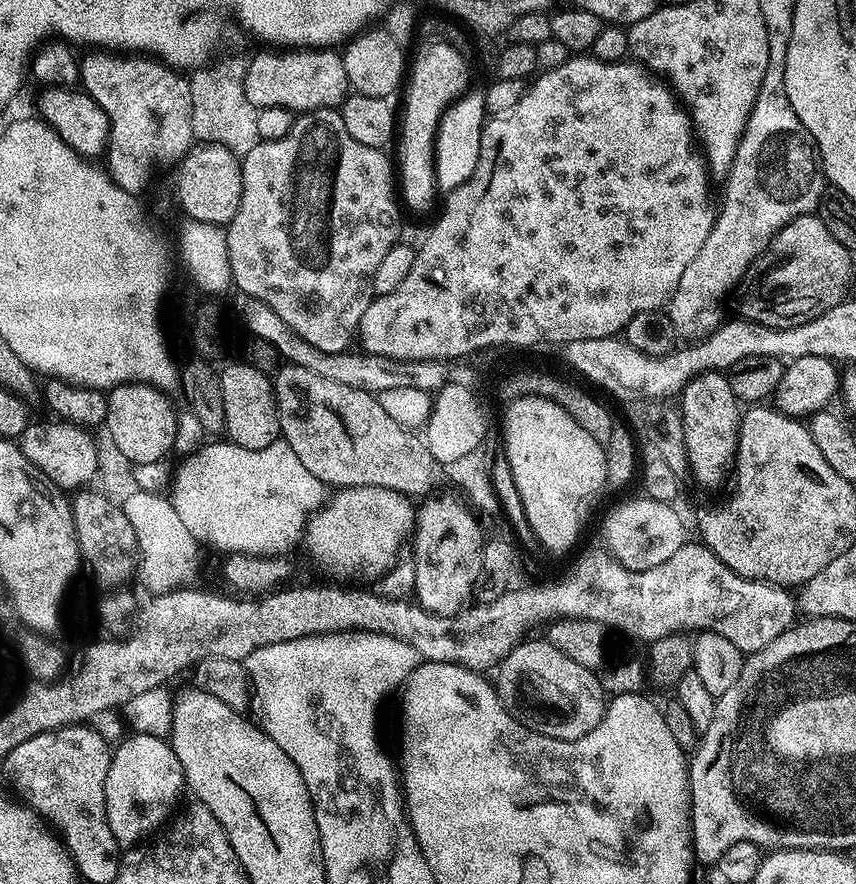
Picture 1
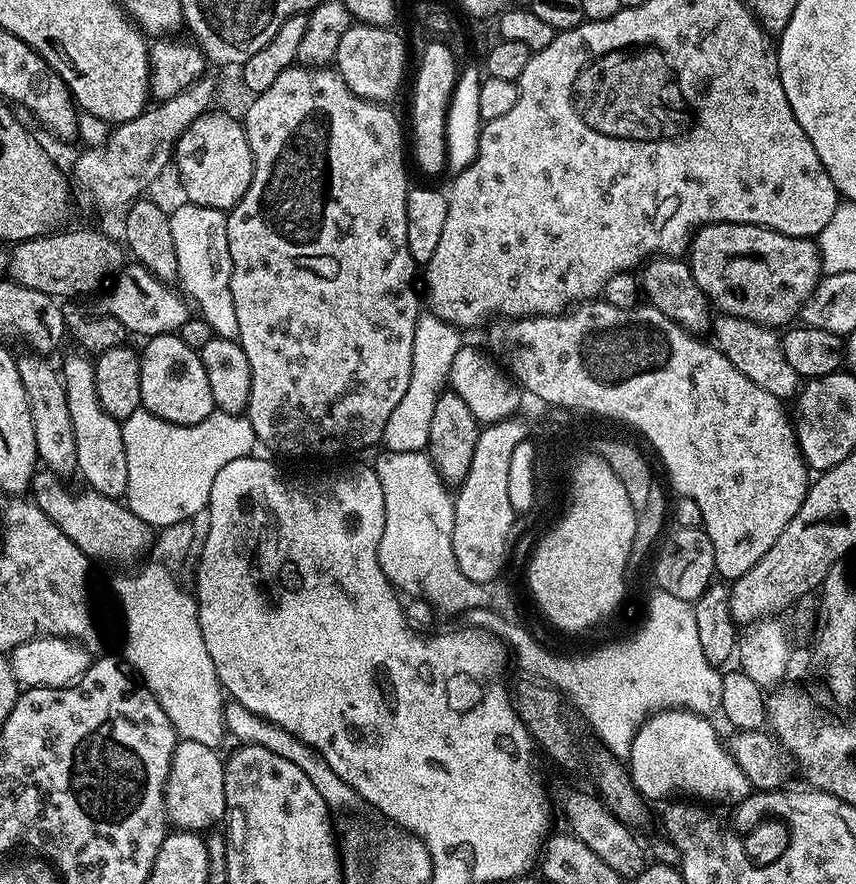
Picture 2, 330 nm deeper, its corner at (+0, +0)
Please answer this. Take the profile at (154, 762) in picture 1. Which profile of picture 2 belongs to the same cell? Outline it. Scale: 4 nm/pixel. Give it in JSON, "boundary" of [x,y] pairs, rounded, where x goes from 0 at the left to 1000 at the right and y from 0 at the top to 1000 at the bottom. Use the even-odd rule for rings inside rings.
{"boundary":[[[210,837],[207,840],[192,893],[196,929],[204,938],[236,941],[263,924],[266,916],[262,888],[263,859],[257,853],[254,847],[234,839]]]}

